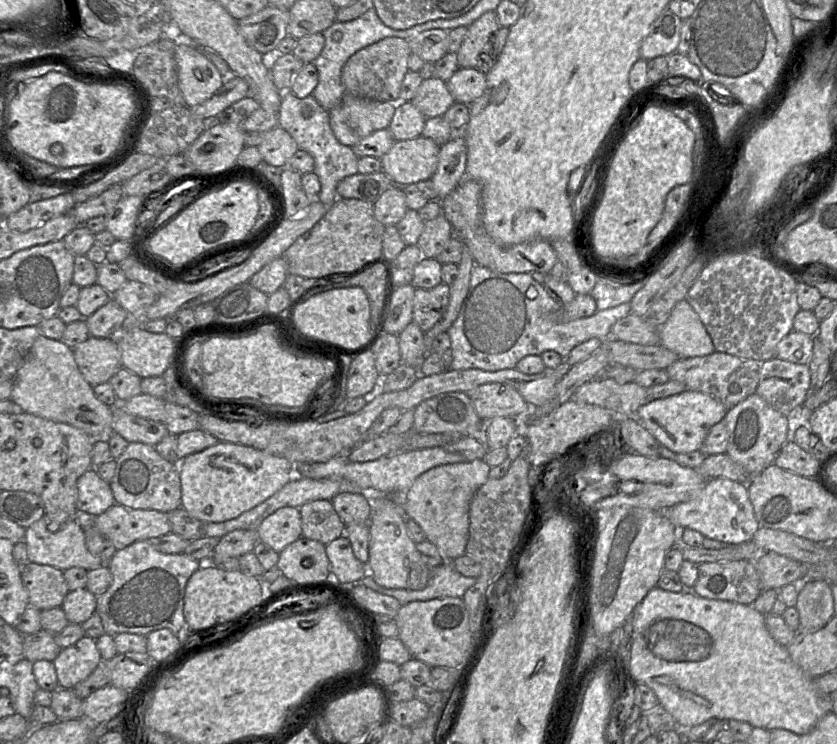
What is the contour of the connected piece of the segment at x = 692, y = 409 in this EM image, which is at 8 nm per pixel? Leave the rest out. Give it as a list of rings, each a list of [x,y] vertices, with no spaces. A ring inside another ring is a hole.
[[[694,390],[648,401],[637,410],[639,422],[661,445],[676,454],[700,450],[710,428],[722,421],[729,409],[713,396]]]

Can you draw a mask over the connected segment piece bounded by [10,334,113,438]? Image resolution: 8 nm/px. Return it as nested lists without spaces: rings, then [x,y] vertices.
[[[43,334],[35,339],[15,375],[10,400],[23,412],[72,425],[93,438],[113,433],[113,407],[107,406],[95,396],[93,387],[78,369],[73,349],[62,340],[50,339]]]

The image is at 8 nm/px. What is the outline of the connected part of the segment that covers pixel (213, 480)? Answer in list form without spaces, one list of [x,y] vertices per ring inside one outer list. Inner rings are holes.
[[[218,442],[187,455],[178,465],[181,507],[202,523],[238,517],[279,491],[295,475],[295,466],[284,457],[231,442]]]

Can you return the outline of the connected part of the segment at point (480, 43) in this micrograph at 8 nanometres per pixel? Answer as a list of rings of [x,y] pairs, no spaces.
[[[496,10],[488,11],[474,21],[468,27],[467,36],[457,52],[459,67],[477,68],[485,57],[486,44],[490,36],[496,36],[500,27]]]

